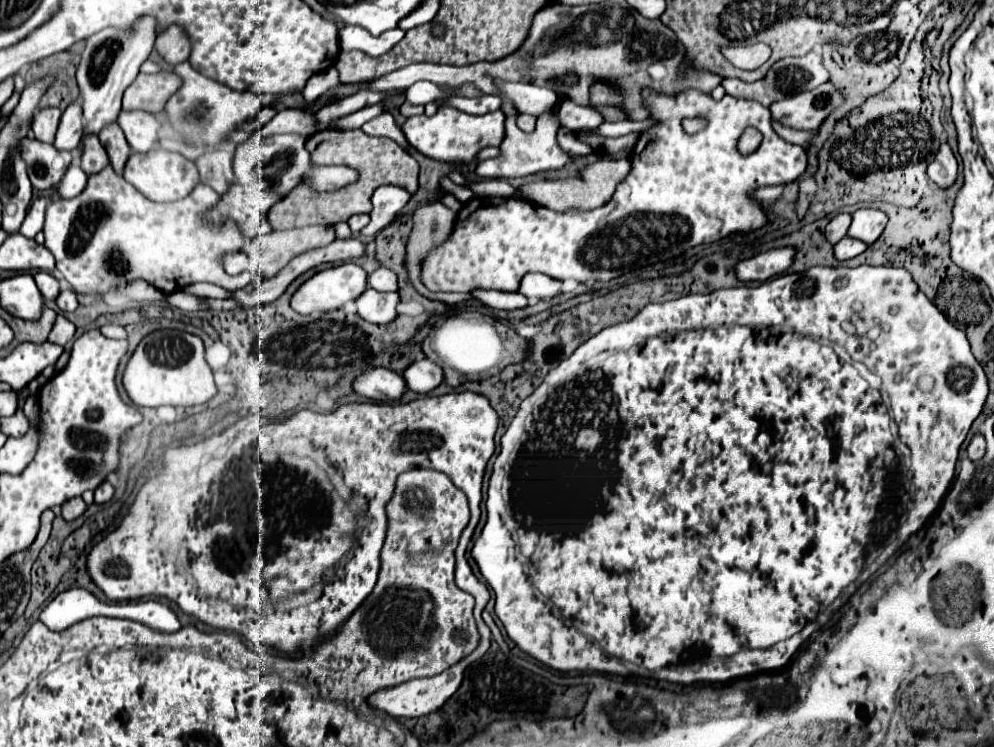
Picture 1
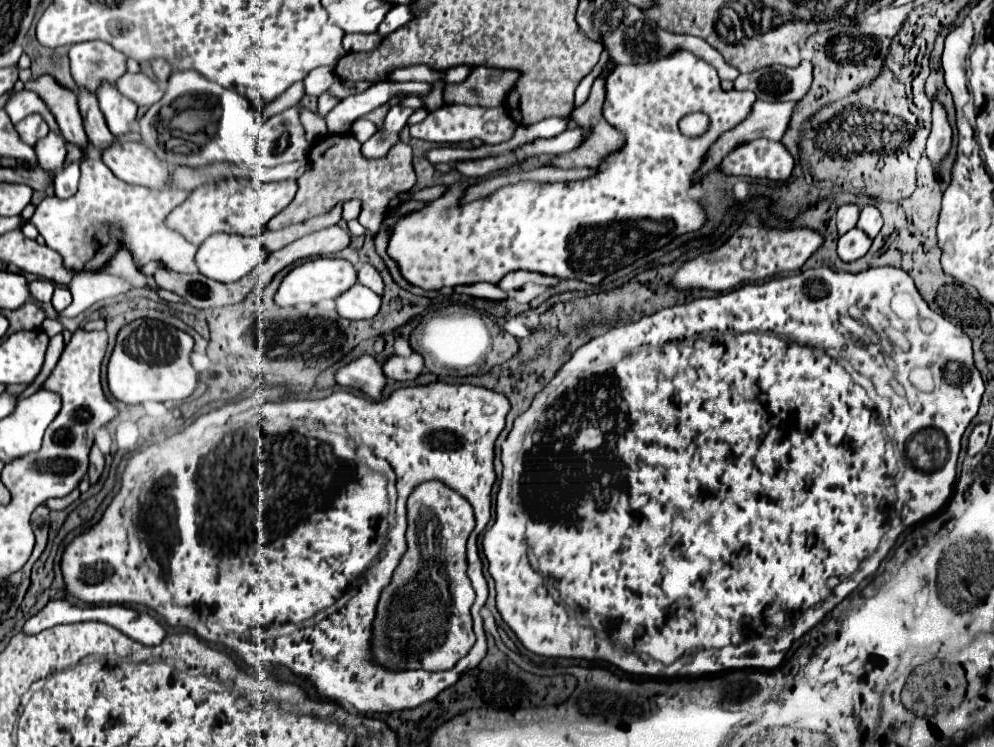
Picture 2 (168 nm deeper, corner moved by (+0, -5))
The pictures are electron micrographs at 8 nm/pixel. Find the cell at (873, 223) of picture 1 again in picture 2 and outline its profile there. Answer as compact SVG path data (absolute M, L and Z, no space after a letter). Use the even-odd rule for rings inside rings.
M875 206L861 208L861 216L859 216L859 222L857 222L857 228L861 228L869 238L875 238L879 234L881 226L883 226L883 218L881 218L881 212Z

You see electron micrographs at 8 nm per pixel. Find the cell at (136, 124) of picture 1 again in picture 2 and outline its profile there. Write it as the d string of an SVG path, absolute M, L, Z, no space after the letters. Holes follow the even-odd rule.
M103 84L103 88L99 88L97 100L109 130L113 134L129 132L129 122L137 118L137 104L127 100L117 88L111 88L111 84Z

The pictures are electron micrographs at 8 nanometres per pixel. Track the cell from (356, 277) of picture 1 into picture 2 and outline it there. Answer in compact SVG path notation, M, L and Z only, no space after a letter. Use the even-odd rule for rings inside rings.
M311 258L285 274L285 278L281 280L275 292L275 304L293 306L295 302L317 304L319 300L325 300L325 298L333 300L339 294L343 294L347 288L351 288L351 284L355 282L357 282L357 270L351 262L341 258Z

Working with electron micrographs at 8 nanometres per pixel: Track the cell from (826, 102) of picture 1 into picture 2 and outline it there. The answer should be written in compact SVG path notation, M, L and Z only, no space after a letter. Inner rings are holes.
M757 100L751 106L751 116L747 116L747 120L743 120L743 124L731 128L731 132L723 132L723 136L719 136L719 140L715 140L711 150L707 150L707 156L703 158L703 164L697 170L697 180L699 180L699 176L703 176L709 170L713 170L715 166L719 166L723 156L727 156L727 152L731 152L731 148L737 148L739 144L745 144L745 142L751 142L757 138L781 140L787 130L793 108L795 108L795 102Z

